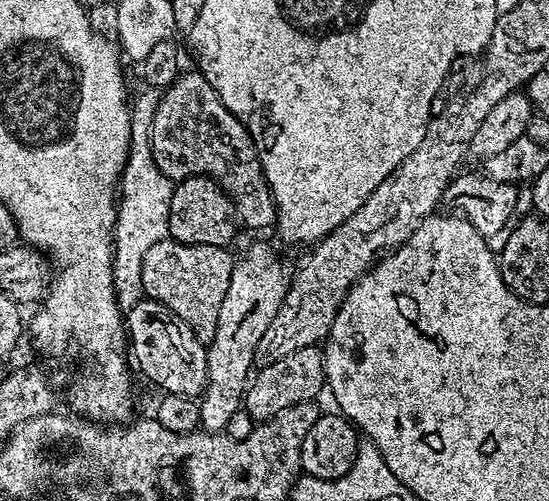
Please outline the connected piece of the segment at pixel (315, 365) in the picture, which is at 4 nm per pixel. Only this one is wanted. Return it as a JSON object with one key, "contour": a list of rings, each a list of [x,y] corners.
{"contour":[[[320,346],[298,348],[298,352],[290,352],[290,356],[282,356],[282,360],[274,360],[274,364],[255,371],[244,395],[243,409],[257,423],[267,422],[294,404],[319,399],[320,389],[323,391],[325,386],[323,349]]]}

